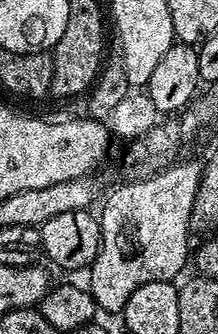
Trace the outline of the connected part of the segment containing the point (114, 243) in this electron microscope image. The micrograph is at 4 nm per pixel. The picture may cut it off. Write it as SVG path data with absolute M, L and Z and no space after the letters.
M173 162L163 169L149 174L149 179L140 179L137 183L124 183L116 187L103 200L104 208L98 211L100 221L100 252L87 272L86 286L94 297L97 308L101 312L123 312L126 301L134 294L134 289L141 285L150 285L150 281L179 280L180 270L190 263L190 247L188 251L188 231L192 222L194 197L200 184L201 164Z

